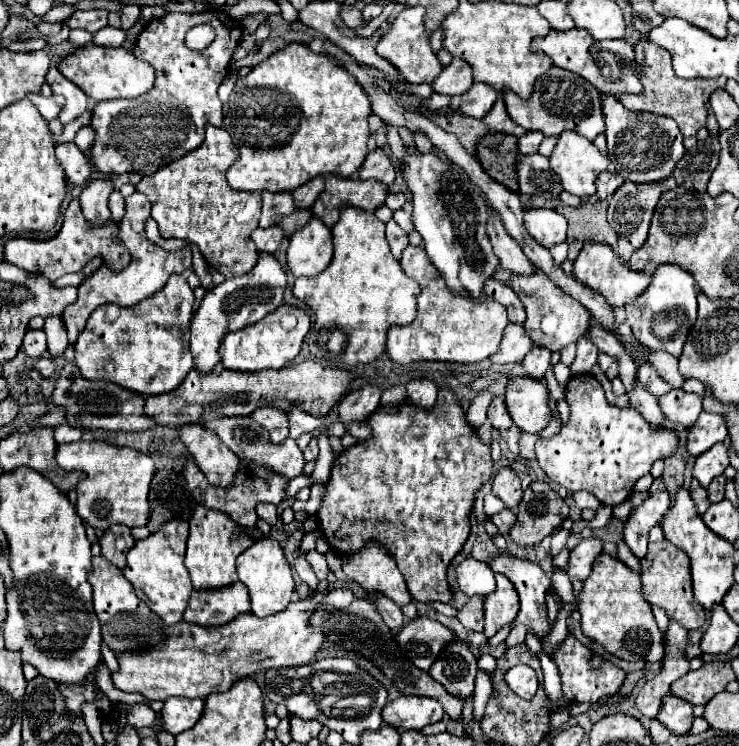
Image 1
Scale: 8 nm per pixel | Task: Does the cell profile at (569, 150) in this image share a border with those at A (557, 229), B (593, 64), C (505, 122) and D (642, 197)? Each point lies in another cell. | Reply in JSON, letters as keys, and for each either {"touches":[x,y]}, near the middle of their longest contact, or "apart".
{"A":"apart","B":"apart","C":"apart","D":"apart"}

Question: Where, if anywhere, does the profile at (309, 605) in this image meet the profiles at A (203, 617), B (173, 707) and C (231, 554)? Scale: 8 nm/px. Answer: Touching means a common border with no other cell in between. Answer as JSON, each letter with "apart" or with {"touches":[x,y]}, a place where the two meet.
{"A":{"touches":[214,626]},"B":{"touches":[185,697]},"C":"apart"}

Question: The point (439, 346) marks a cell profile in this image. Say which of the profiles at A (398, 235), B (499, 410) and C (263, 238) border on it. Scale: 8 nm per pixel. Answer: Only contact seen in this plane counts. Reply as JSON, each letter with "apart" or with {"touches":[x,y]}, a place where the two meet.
{"A":{"touches":[402,252]},"B":"apart","C":"apart"}

